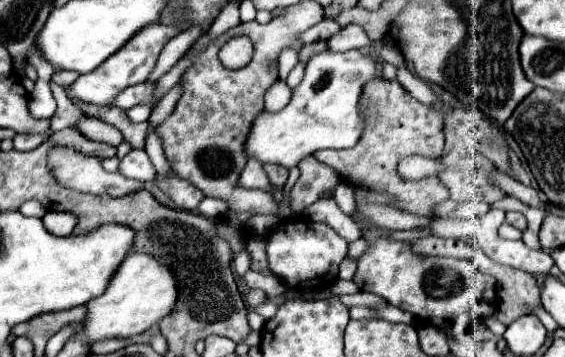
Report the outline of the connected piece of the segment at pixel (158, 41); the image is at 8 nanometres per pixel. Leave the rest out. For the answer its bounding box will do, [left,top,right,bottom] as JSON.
[70,24,178,106]

